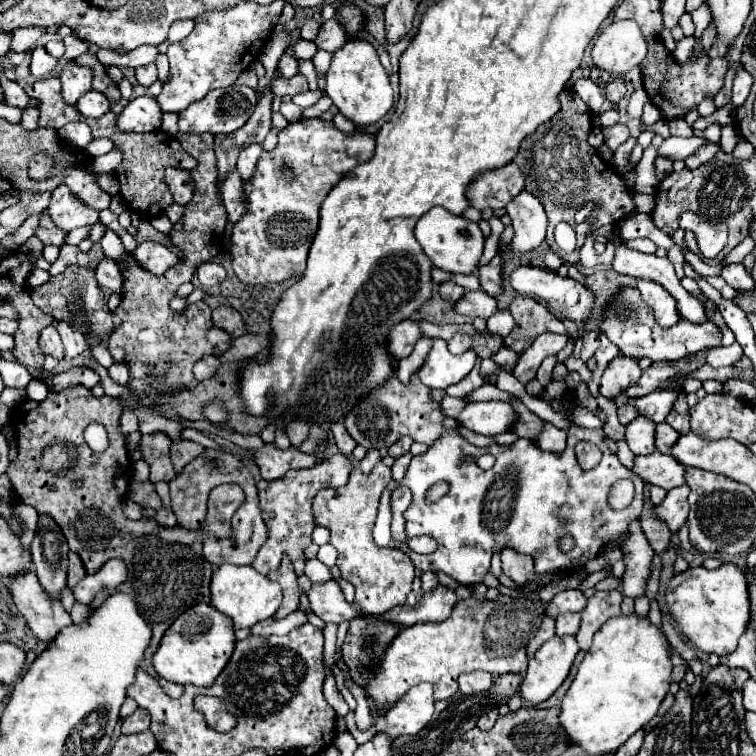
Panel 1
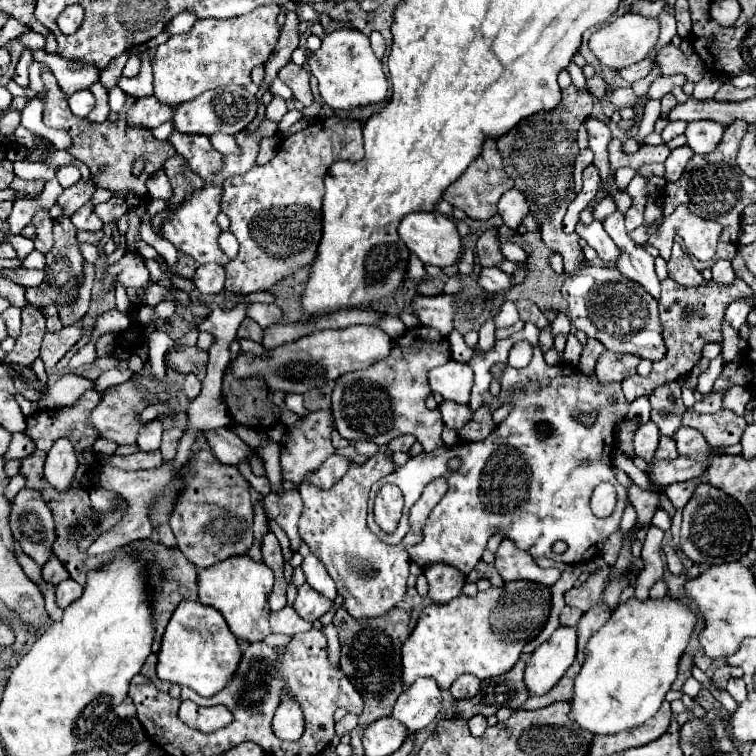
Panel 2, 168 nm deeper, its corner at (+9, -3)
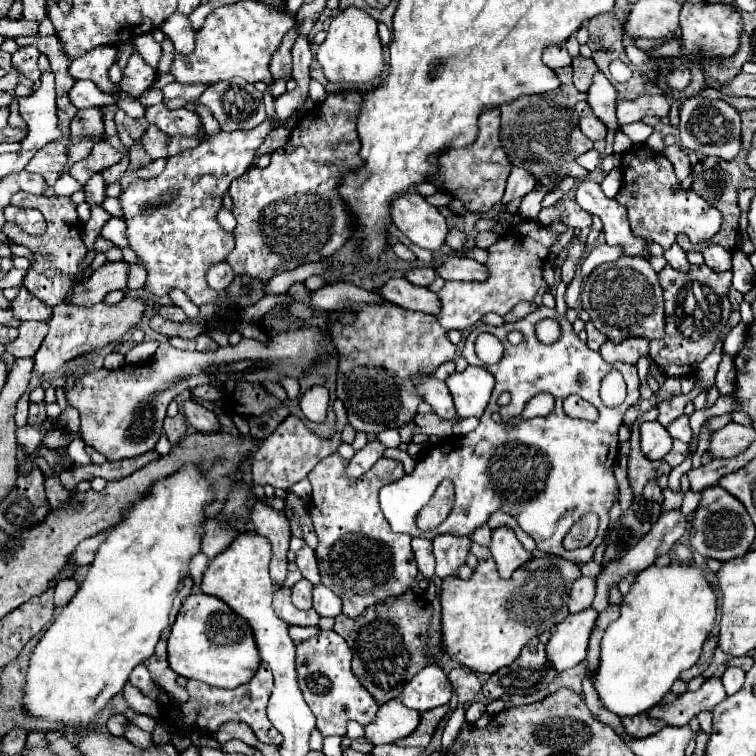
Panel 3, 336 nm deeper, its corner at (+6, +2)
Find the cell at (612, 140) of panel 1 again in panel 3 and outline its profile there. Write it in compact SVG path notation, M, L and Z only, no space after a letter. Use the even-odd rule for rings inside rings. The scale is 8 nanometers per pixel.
M579 102L575 106L577 114L579 114L579 124L581 124L581 132L589 138L589 140L603 140L607 136L607 128L603 126L601 120L595 118L591 106L587 102Z

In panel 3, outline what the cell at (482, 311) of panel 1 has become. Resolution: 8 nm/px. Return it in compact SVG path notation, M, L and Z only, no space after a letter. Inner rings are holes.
M393 278L389 280L385 286L375 290L379 296L383 296L385 300L405 308L405 310L413 310L413 312L439 312L439 298L435 292L431 292L429 288L417 288L411 282L407 282L405 278Z

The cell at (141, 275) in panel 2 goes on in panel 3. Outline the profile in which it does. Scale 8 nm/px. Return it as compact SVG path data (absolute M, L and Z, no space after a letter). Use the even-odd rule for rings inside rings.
M125 262L103 264L91 278L85 278L67 294L67 302L75 306L93 306L101 302L107 292L123 290L127 286L127 270L129 264Z

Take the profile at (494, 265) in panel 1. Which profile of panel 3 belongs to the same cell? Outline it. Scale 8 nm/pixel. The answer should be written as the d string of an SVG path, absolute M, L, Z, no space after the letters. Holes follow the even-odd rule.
M451 228L449 234L447 234L445 244L451 246L453 250L459 250L459 252L461 252L461 250L465 248L465 234L463 234L461 230L457 230L457 228Z

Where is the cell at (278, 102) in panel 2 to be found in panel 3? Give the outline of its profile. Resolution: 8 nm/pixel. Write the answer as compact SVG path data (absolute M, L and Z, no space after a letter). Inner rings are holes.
M297 24L283 36L283 40L281 40L281 46L279 46L279 50L273 54L273 58L271 58L271 72L273 72L273 76L275 76L275 80L273 80L273 84L271 84L271 92L273 92L273 96L281 96L287 88L285 88L285 84L287 84L287 80L289 80L289 76L291 76L291 48L293 48L293 42L297 40L297 36L299 36L299 32L297 32Z

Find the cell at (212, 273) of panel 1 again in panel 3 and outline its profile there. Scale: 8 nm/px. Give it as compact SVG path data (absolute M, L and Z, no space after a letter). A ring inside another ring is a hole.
M219 262L219 264L215 264L209 272L207 272L207 282L209 282L209 286L213 288L213 290L217 290L217 292L221 292L221 290L225 290L231 282L233 282L233 270L231 270L231 266L227 264L227 262Z

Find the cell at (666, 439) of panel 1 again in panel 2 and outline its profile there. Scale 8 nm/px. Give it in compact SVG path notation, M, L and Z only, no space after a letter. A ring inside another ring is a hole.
M662 435L654 457L656 457L656 459L676 459L676 457L678 457L678 451L676 451L676 443L674 443L674 439Z

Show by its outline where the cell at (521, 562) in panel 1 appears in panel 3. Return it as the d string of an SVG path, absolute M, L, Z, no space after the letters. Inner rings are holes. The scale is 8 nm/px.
M499 526L491 532L491 544L489 550L497 562L497 570L501 578L511 578L511 574L531 560L531 552L527 552L521 542L515 538L515 532L509 526Z

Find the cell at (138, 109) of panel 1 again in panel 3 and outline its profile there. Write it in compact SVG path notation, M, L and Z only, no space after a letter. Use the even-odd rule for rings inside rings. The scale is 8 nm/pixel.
M173 82L173 84L167 84L163 88L163 94L165 94L165 106L175 110L175 108L181 108L183 104L187 102L195 102L203 90L207 88L209 84L179 84L179 82Z

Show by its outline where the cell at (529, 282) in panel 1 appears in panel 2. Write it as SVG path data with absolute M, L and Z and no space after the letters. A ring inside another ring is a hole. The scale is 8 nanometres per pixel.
M498 267L482 269L478 283L480 283L486 291L490 291L490 293L502 293L502 291L508 291L508 289L514 287L514 285L512 285L512 275L504 273L504 271L498 269Z

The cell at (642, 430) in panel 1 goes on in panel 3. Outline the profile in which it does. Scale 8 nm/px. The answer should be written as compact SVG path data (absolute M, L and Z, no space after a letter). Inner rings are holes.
M643 422L641 424L641 452L649 460L661 460L667 452L671 452L671 436L659 422Z

